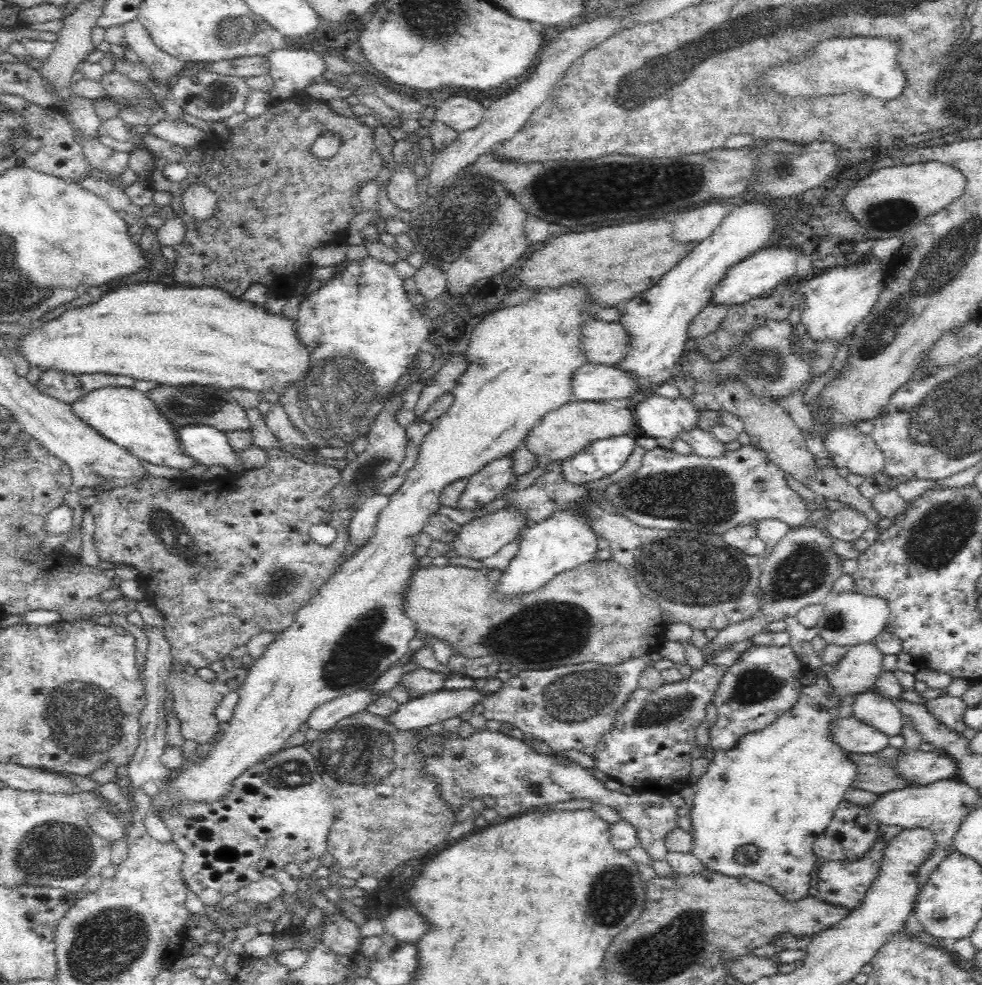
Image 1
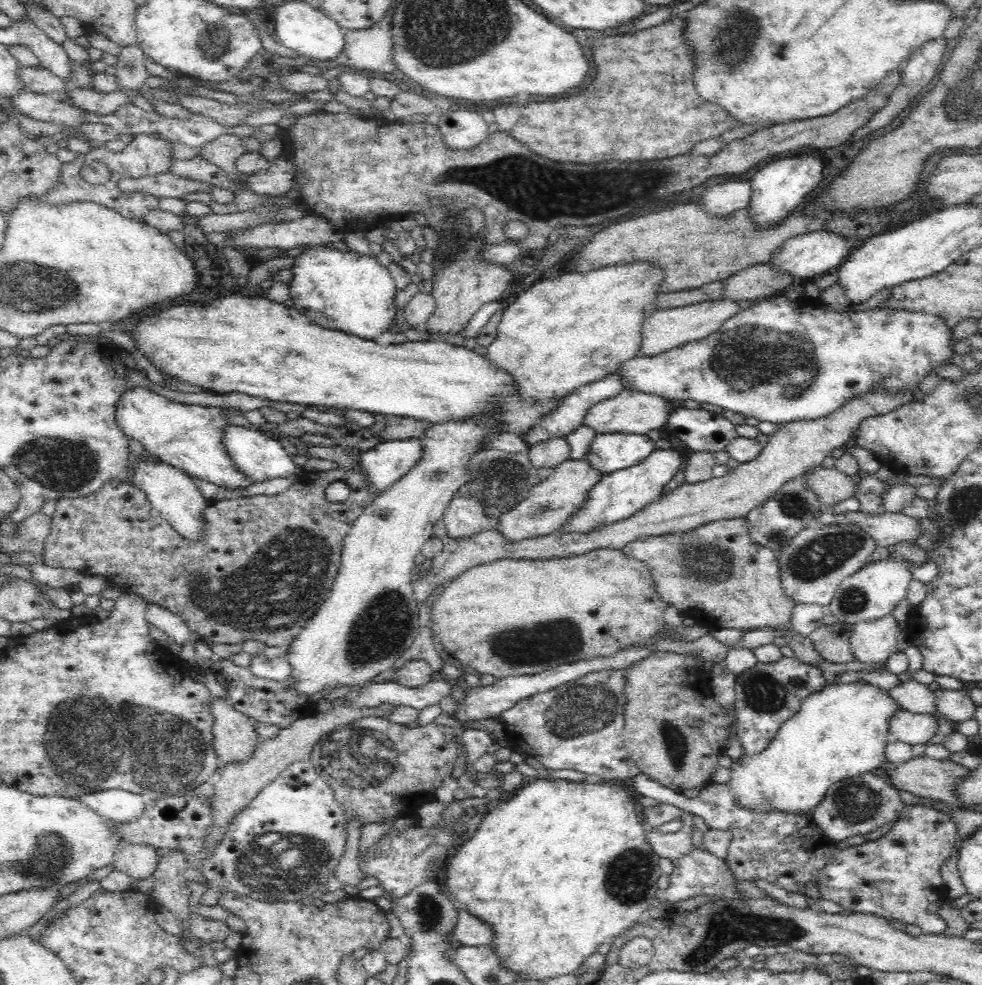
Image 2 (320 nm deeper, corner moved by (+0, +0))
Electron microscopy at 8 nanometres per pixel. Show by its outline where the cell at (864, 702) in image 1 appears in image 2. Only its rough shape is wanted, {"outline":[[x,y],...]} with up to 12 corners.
{"outline":[[900,708],[888,718],[888,734],[926,744],[941,720]]}

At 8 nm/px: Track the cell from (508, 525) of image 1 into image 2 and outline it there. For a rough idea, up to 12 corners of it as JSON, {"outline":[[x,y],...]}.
{"outline":[[584,460],[558,464],[495,532],[522,542],[558,532],[598,475]]}

